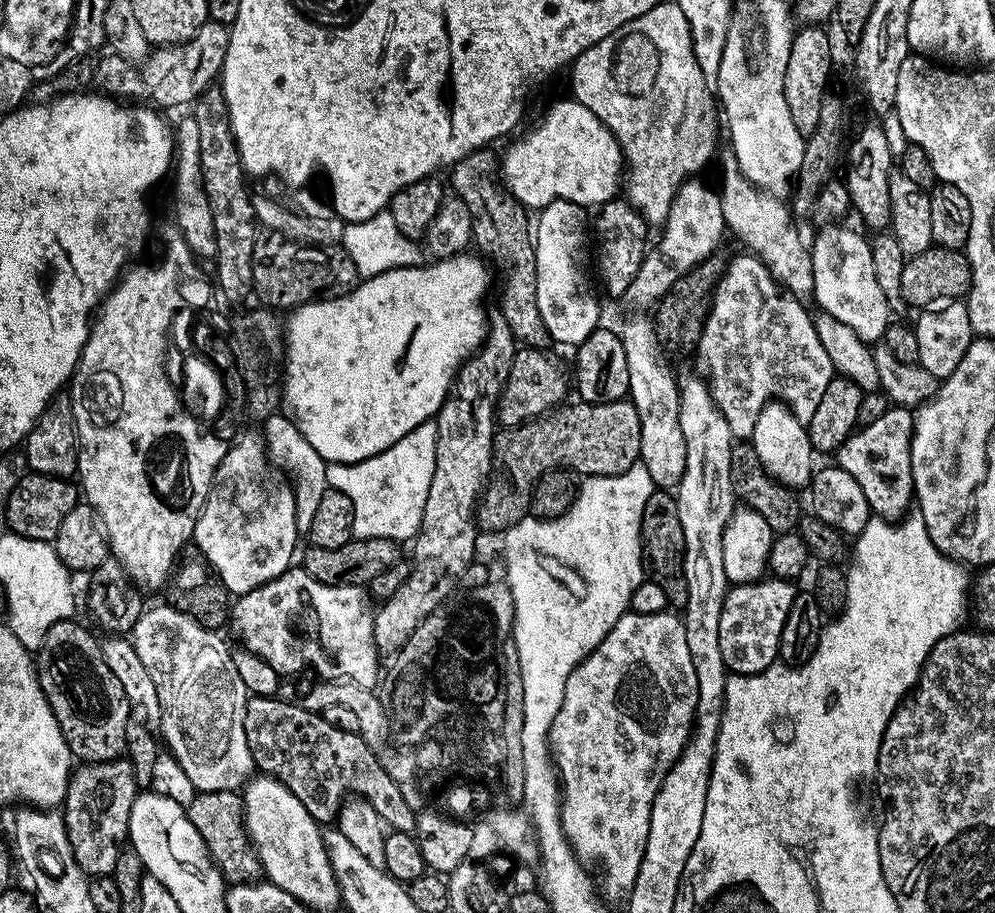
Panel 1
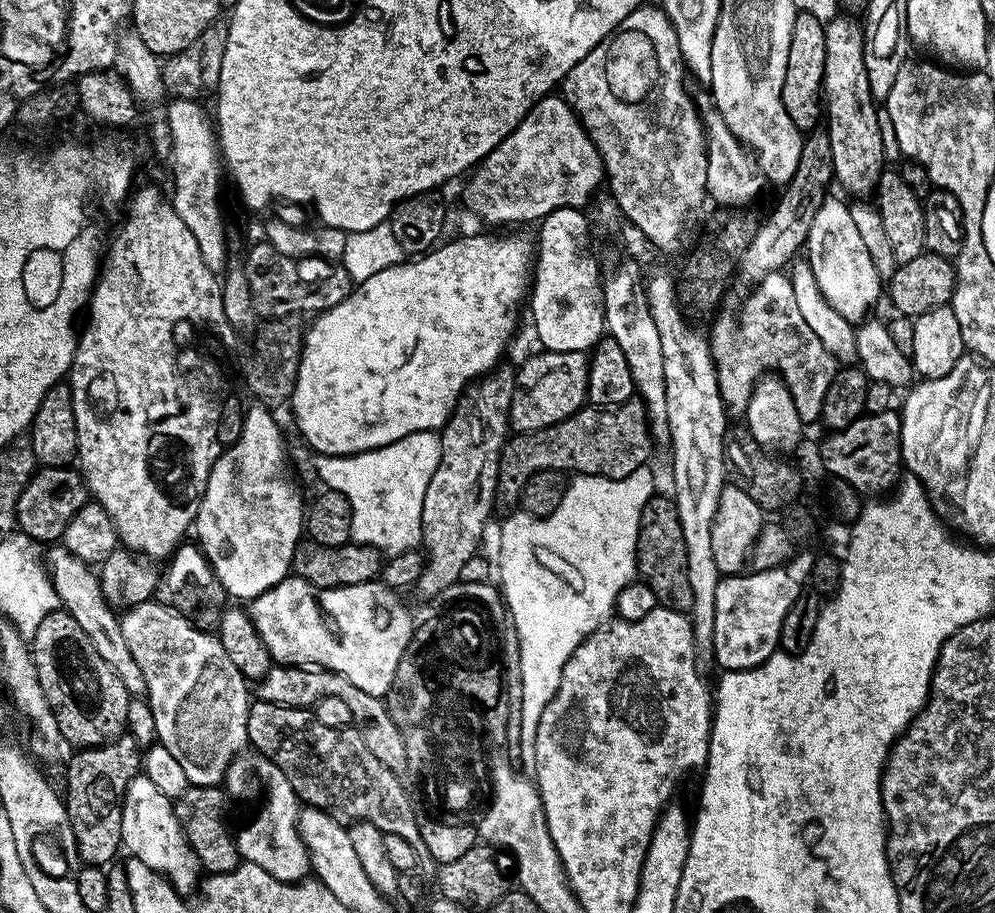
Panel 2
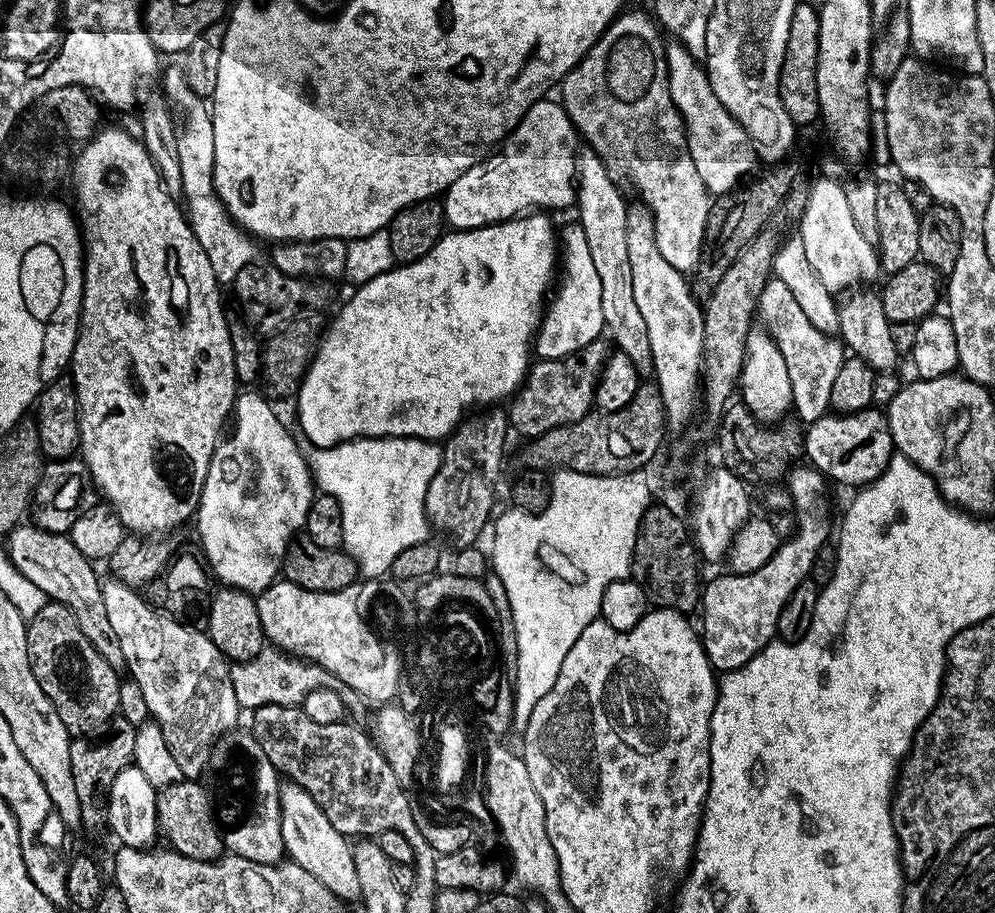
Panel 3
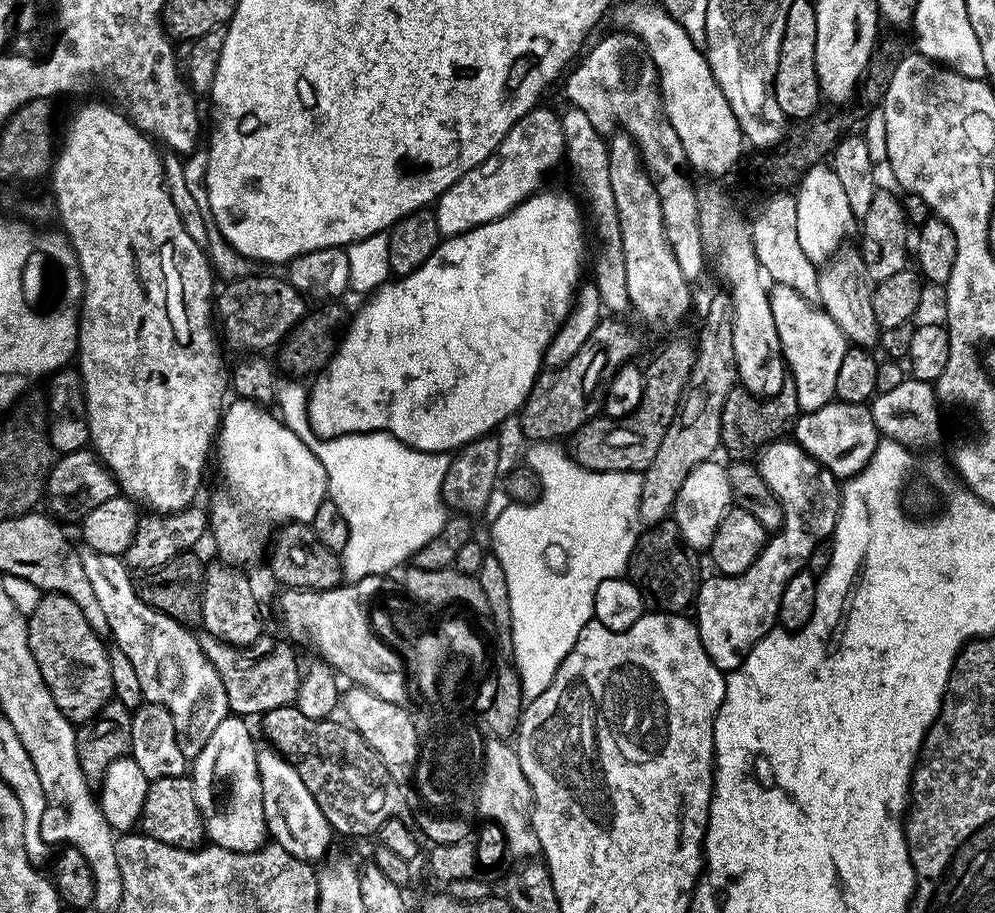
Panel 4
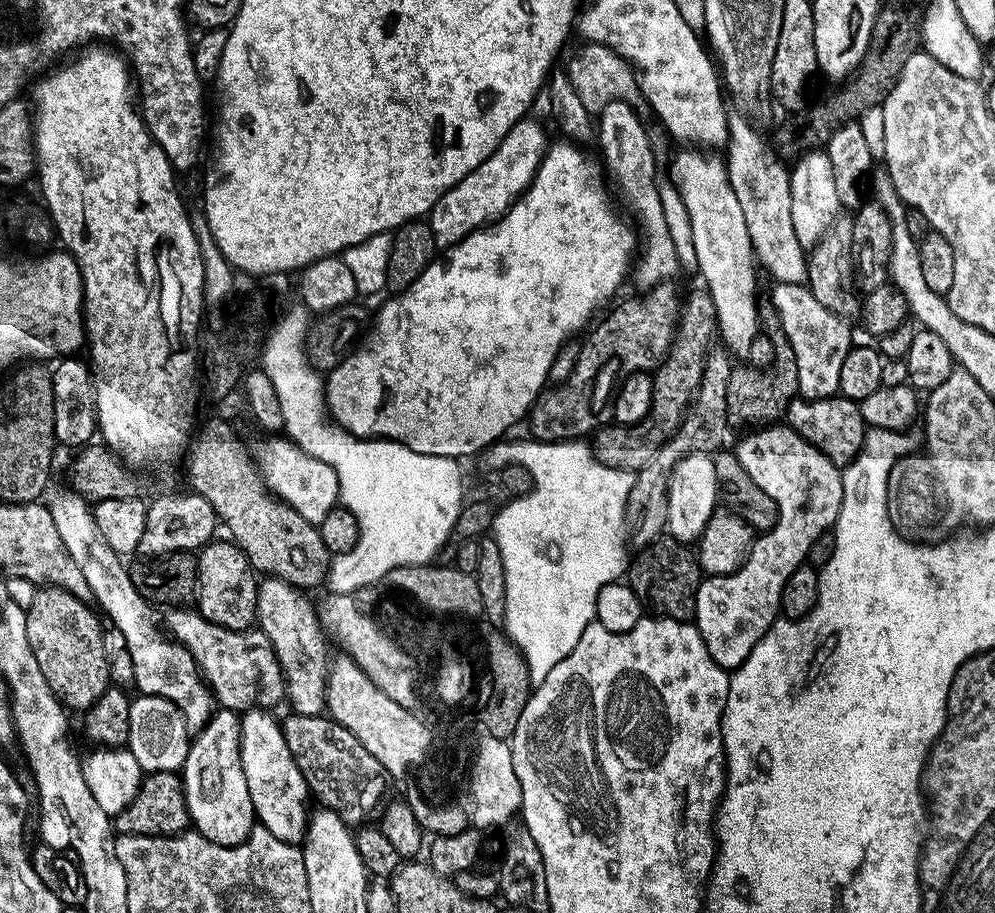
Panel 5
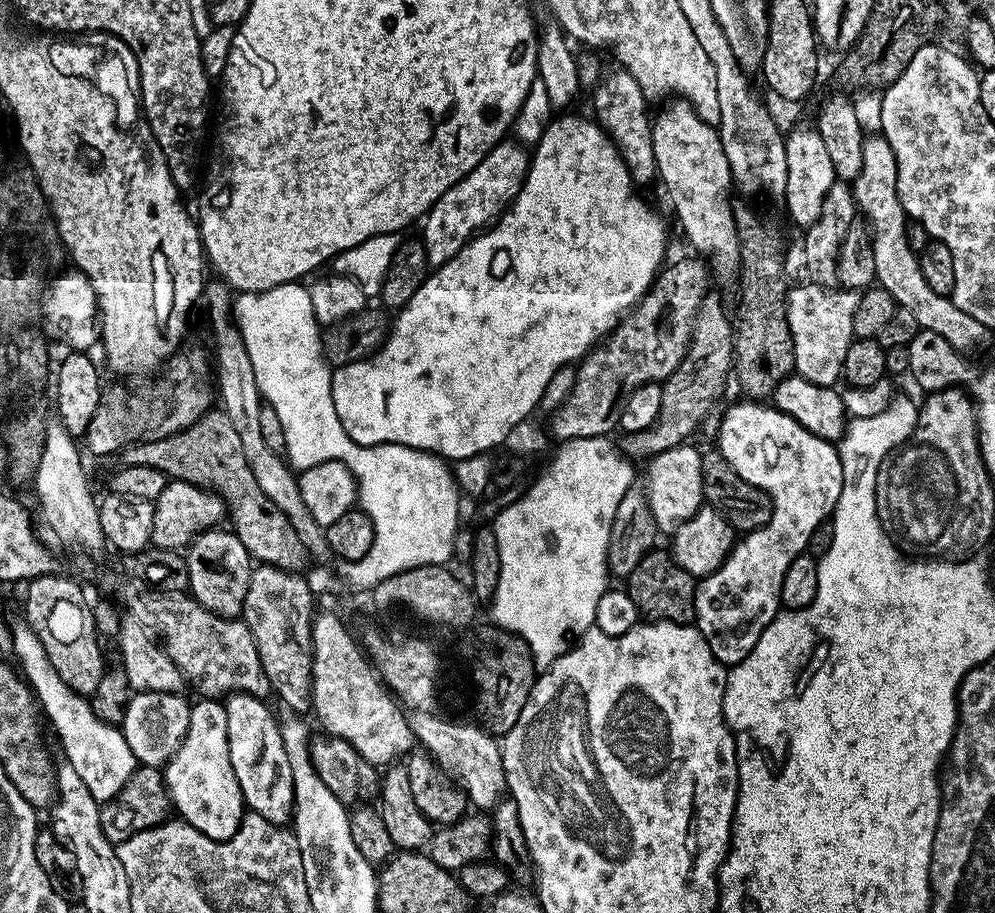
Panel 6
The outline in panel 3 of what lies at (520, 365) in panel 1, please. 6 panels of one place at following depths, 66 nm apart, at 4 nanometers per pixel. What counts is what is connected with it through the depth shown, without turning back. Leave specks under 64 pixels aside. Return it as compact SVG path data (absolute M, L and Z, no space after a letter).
M601 338L582 346L582 350L561 360L537 359L529 367L524 383L516 389L507 409L508 422L513 433L521 432L524 438L541 436L546 430L561 428L578 422L593 411L596 403L596 383L610 355L610 344Z

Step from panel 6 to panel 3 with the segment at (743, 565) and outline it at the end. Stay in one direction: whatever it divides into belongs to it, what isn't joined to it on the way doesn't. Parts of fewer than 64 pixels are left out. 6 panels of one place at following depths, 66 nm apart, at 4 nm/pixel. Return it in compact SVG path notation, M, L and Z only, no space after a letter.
M793 467L786 476L786 489L793 498L795 508L796 533L781 543L778 551L770 558L770 562L766 562L766 566L741 576L735 574L716 576L709 584L707 581L703 585L704 632L702 628L702 639L704 652L717 673L733 672L736 668L746 666L746 662L750 662L750 658L754 658L754 654L761 652L772 641L777 635L776 627L778 626L778 618L782 614L782 606L786 606L786 602L794 589L811 577L814 558L818 558L818 550L822 550L829 543L828 535L832 532L832 504L828 501L829 481L816 468L803 467Z

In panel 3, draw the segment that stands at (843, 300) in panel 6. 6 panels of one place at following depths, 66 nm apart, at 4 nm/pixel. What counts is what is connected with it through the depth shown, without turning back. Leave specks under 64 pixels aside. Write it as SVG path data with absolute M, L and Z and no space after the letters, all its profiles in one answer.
M775 278L765 284L758 305L758 320L766 329L769 336L773 336L777 346L782 350L782 358L786 358L792 370L792 402L794 412L801 421L811 422L829 415L830 386L834 386L842 362L846 359L846 348L839 339L829 338L819 332L802 314L798 302L794 302L794 294L782 286L782 282Z

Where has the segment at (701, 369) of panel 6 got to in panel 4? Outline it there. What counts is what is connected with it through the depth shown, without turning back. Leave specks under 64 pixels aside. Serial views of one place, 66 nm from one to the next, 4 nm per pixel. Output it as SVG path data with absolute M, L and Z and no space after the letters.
M680 336L673 344L668 344L652 360L652 373L647 373L644 382L642 402L622 420L593 418L583 424L571 437L571 455L576 463L592 472L638 472L654 462L666 430L674 422L682 399L682 389L686 384L686 374L691 372L696 361L693 341Z

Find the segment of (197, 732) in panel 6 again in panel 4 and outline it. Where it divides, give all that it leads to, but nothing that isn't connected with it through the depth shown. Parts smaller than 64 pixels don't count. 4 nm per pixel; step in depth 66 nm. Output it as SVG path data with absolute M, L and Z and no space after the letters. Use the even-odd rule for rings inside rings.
M230 714L222 718L218 730L210 734L206 746L190 764L194 798L204 818L204 835L215 847L231 852L257 852L269 839L256 765L258 748L252 745L252 732L244 724L243 716ZM216 784L224 784L225 793L216 796Z

